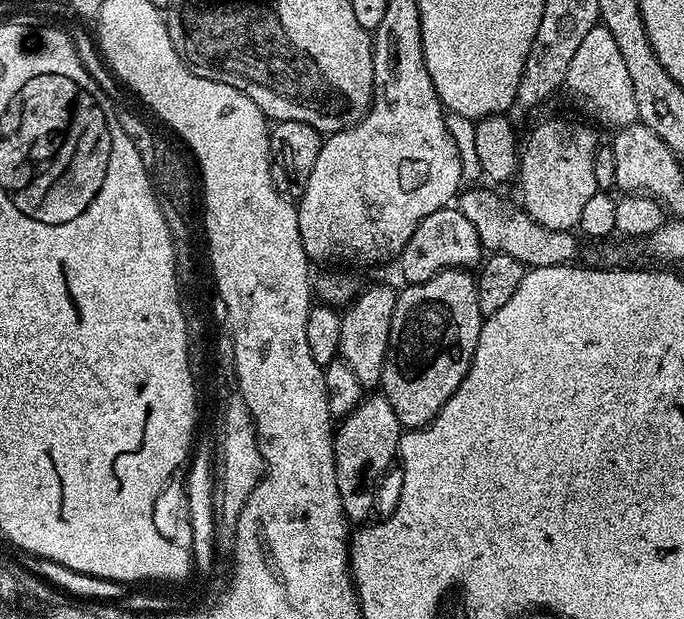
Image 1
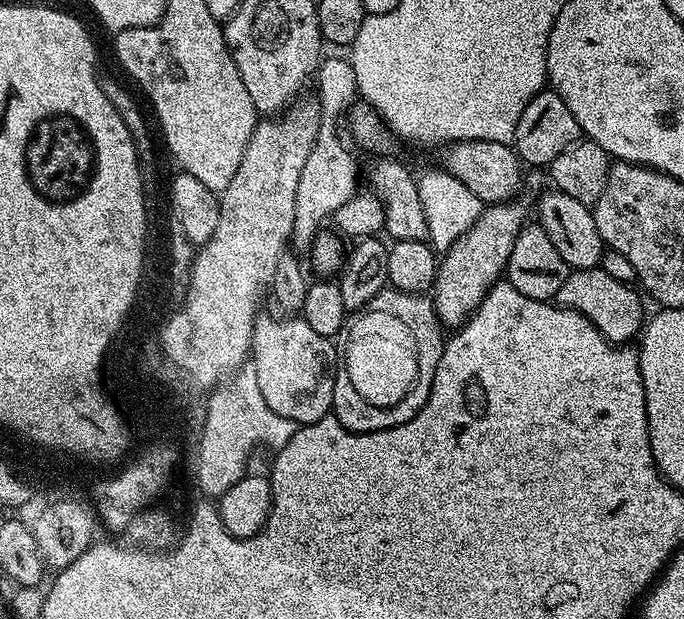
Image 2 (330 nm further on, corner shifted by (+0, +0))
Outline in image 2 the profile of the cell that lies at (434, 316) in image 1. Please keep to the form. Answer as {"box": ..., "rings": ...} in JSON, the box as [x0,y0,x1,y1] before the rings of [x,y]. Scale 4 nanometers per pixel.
{"box":[430,202,526,330],"rings":[[[505,202],[503,204],[489,204],[481,211],[480,217],[450,246],[447,252],[439,257],[436,265],[436,281],[432,283],[430,299],[434,310],[438,314],[441,325],[448,330],[459,329],[476,312],[477,306],[486,298],[490,288],[505,275],[510,258],[510,250],[514,250],[514,238],[518,238],[521,228],[526,223],[524,208],[517,202]]]}

